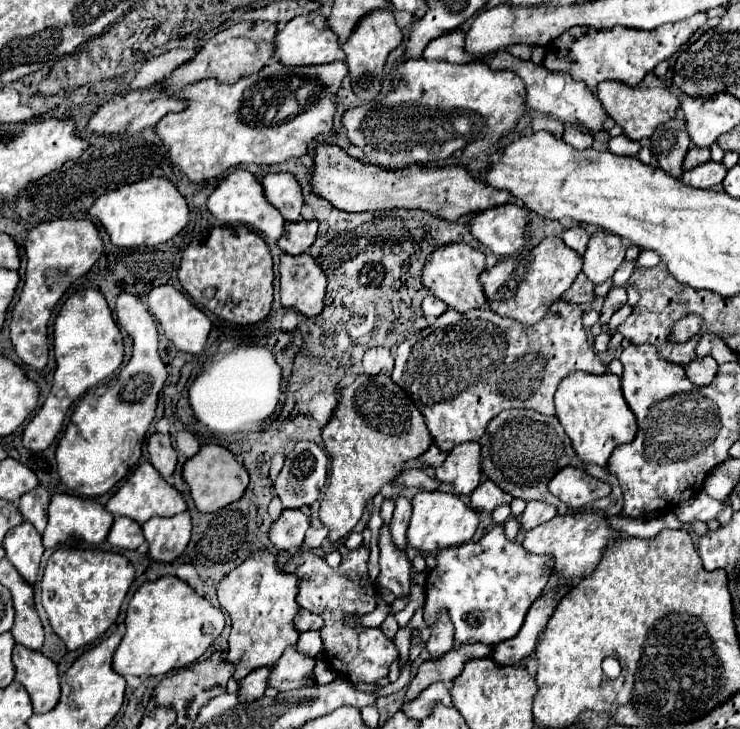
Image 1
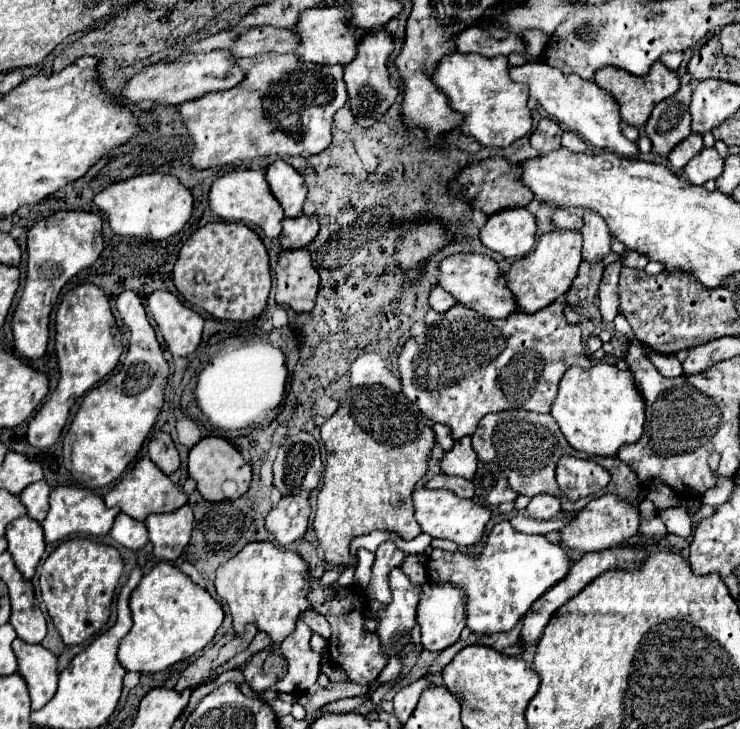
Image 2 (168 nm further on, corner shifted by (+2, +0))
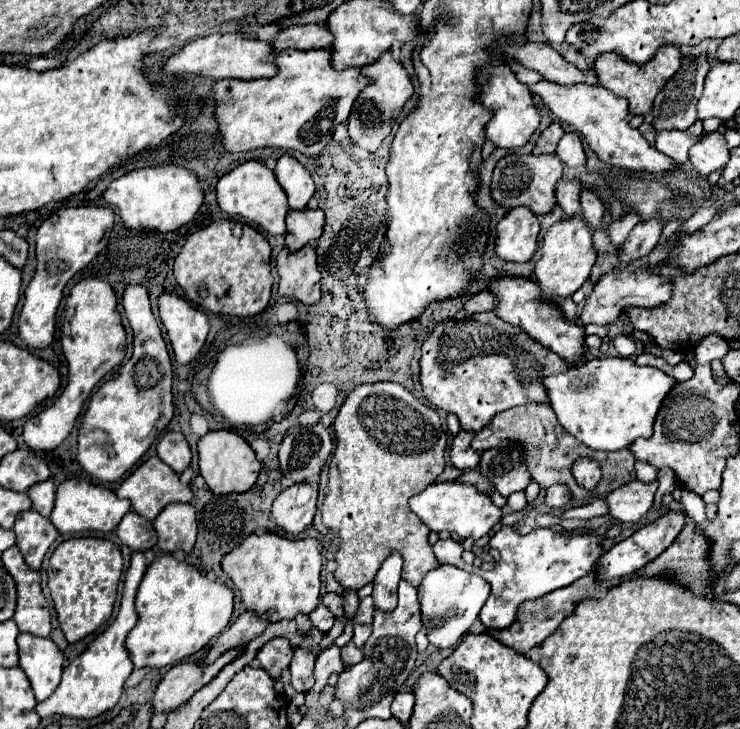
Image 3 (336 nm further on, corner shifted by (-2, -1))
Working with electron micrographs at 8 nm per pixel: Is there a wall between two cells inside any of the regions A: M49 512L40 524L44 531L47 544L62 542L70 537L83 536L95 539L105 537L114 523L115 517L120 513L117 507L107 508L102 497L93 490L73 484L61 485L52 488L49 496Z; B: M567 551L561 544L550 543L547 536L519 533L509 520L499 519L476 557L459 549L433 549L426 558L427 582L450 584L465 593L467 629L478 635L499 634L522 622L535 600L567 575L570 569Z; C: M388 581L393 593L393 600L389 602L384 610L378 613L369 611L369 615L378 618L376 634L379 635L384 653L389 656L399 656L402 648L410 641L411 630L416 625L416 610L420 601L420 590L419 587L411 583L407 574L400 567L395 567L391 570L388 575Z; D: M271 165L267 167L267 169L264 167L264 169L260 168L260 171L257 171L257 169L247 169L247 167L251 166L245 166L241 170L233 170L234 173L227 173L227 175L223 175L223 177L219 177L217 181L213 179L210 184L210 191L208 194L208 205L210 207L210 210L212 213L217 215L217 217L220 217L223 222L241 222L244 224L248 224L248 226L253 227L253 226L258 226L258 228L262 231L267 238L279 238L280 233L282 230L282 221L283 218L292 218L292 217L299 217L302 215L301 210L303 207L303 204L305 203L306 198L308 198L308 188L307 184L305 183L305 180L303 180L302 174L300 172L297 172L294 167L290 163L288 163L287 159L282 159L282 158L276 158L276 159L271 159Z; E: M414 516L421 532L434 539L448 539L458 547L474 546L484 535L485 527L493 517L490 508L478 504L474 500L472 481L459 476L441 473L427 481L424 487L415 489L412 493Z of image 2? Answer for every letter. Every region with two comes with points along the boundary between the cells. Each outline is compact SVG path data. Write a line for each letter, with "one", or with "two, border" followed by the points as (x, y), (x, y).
A: one
B: one
C: one
D: two, border (263, 169), (262, 171), (269, 190), (282, 208), (285, 217)
E: two, border (424, 487), (446, 488), (458, 496), (472, 499)

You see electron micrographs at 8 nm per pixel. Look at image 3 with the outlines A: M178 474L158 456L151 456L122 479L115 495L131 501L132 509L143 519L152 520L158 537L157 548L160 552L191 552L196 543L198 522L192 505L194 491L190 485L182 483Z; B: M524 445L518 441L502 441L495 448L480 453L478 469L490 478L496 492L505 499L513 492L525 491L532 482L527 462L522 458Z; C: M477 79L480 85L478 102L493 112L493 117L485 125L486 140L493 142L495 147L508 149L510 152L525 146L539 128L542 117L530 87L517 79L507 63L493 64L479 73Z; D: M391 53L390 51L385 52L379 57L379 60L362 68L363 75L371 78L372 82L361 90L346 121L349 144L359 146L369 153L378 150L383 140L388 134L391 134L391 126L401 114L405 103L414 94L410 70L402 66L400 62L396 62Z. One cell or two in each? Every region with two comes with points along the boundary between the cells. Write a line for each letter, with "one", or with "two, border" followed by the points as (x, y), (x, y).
A: two, border (191, 503), (182, 501), (171, 502), (152, 521)
B: one
C: one
D: one

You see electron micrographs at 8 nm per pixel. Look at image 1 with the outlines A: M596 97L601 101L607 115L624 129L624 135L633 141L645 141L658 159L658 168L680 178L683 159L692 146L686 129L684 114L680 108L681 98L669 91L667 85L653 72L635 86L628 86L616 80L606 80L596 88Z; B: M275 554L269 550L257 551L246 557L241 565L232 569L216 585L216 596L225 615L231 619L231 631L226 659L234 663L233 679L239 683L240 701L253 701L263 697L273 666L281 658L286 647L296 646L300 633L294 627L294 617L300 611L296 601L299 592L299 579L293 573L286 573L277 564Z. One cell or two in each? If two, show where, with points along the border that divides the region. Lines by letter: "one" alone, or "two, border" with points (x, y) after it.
A: two, border (679, 107), (674, 115), (661, 122), (646, 140)
B: two, border (272, 666), (260, 666), (251, 670), (238, 682)

